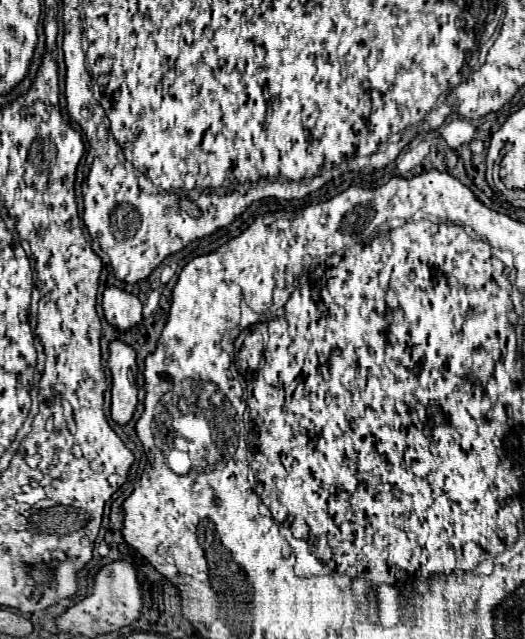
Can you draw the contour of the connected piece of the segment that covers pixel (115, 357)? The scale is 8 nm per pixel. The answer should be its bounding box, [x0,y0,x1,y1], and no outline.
[109,341,137,427]

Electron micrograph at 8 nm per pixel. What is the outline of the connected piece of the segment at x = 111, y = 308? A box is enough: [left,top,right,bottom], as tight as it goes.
[103,287,143,331]

